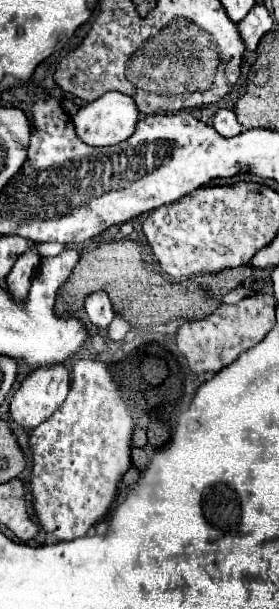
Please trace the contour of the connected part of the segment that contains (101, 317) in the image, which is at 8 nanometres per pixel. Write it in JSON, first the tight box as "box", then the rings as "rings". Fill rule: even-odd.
{"box":[84,291,114,327],"rings":[[[96,291],[86,297],[84,309],[96,327],[108,327],[114,319],[114,309],[106,291]]]}

